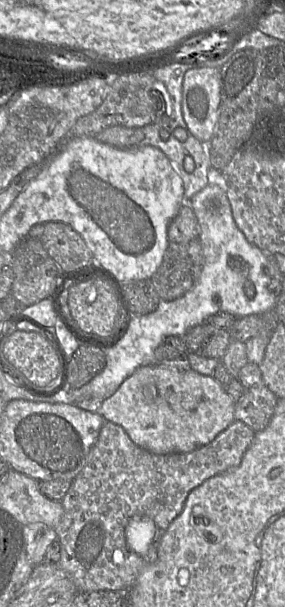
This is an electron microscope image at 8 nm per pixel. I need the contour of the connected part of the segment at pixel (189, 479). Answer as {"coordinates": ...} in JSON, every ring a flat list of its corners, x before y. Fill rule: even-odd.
{"coordinates":[[234,420,213,441,189,453,154,454,137,446,121,426,106,421,86,465,61,500,63,517,55,528,61,547,58,566,73,581,77,591,127,591,135,583,145,564,156,559,163,532,182,512,189,493,205,480,240,465,255,434,251,427],[135,517,148,517,156,525,154,541,144,557,131,551,126,542,126,527]]}

